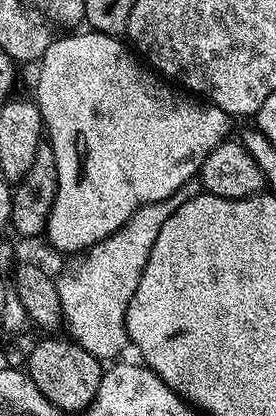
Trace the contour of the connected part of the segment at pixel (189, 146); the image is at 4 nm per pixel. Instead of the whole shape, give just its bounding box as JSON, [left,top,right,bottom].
[36,29,232,253]

